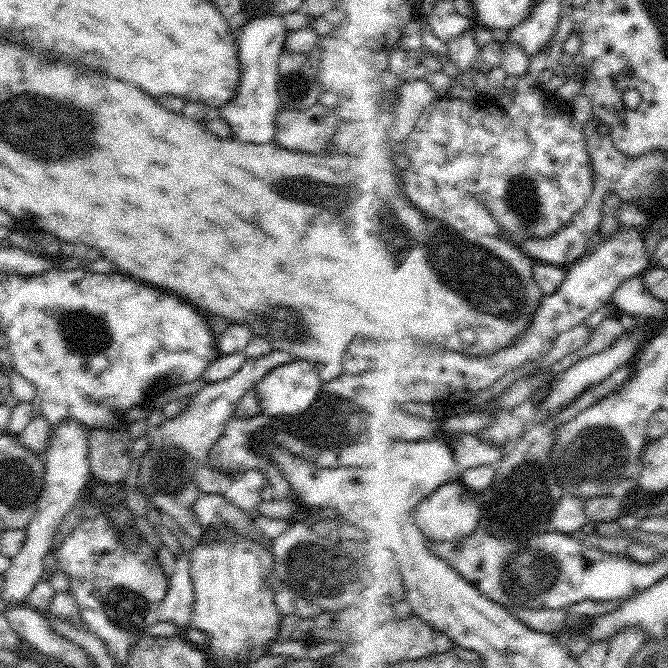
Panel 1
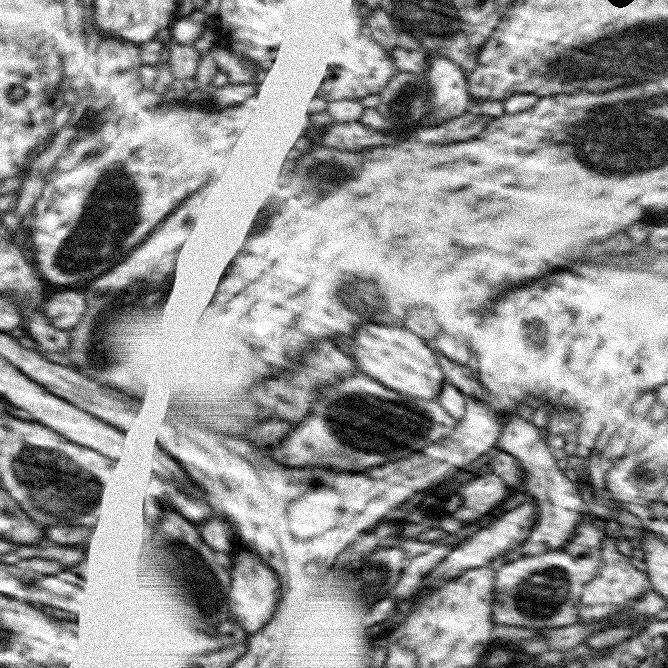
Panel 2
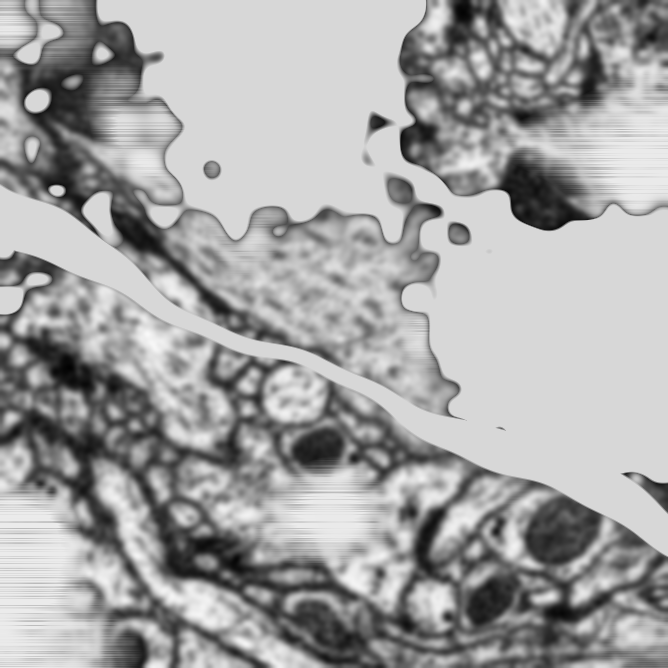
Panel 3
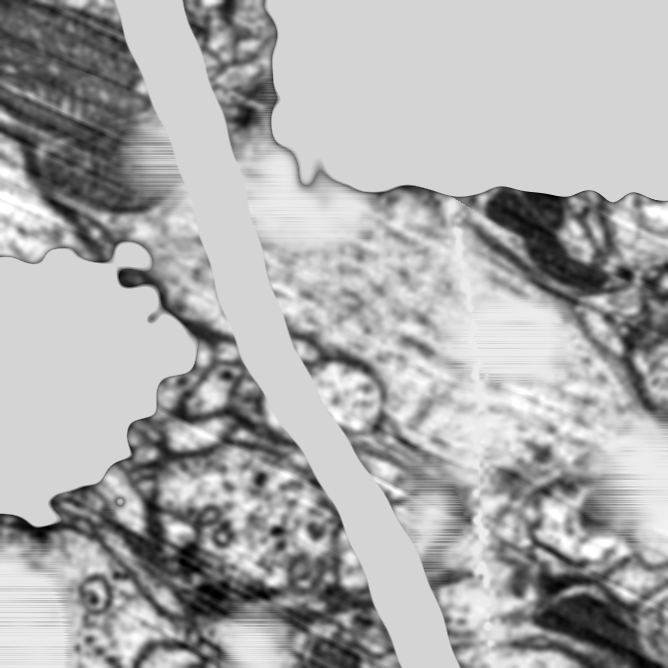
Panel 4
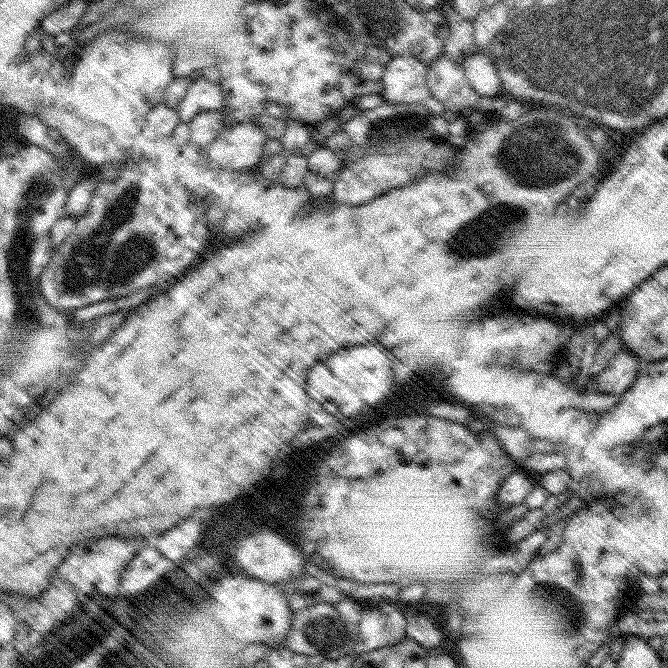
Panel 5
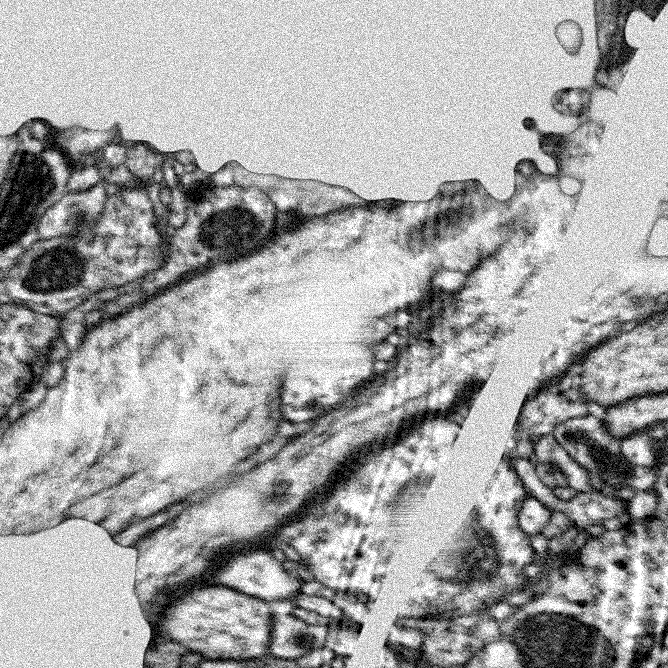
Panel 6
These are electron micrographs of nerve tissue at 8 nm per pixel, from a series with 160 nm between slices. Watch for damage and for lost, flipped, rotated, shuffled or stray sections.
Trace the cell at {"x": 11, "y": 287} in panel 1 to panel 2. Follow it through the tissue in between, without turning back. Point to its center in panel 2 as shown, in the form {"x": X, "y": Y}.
{"x": 593, "y": 345}

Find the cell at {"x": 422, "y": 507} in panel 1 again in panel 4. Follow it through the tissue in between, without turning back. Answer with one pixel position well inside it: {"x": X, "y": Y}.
{"x": 463, "y": 607}

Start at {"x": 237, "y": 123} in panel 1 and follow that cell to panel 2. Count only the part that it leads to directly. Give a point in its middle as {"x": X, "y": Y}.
{"x": 448, "y": 101}

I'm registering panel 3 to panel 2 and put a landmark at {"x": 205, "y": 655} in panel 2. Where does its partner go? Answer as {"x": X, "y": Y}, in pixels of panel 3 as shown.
{"x": 485, "y": 649}

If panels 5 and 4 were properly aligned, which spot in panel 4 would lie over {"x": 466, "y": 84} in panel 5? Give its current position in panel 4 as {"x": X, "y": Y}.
{"x": 218, "y": 72}

